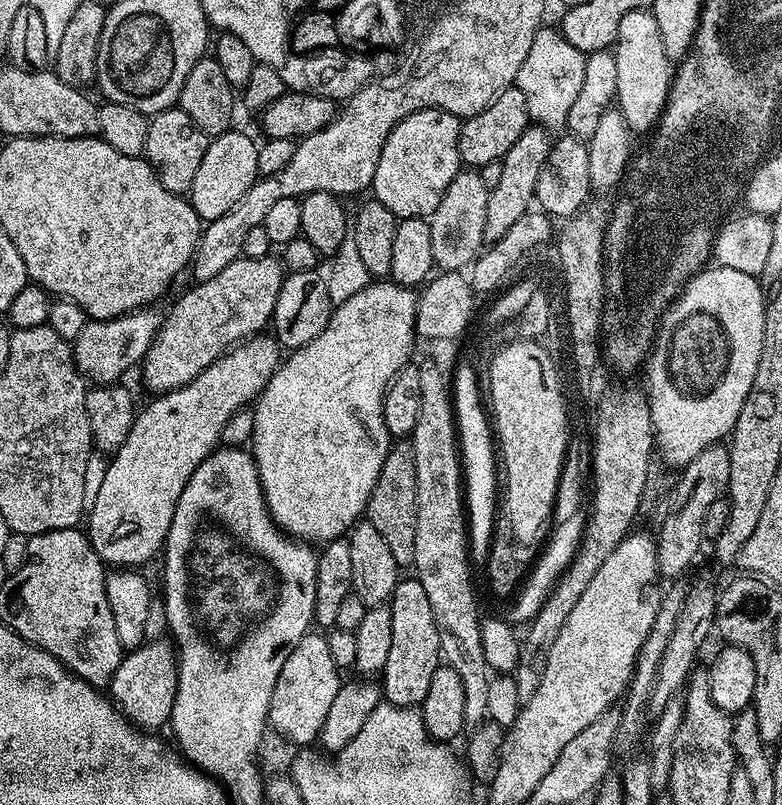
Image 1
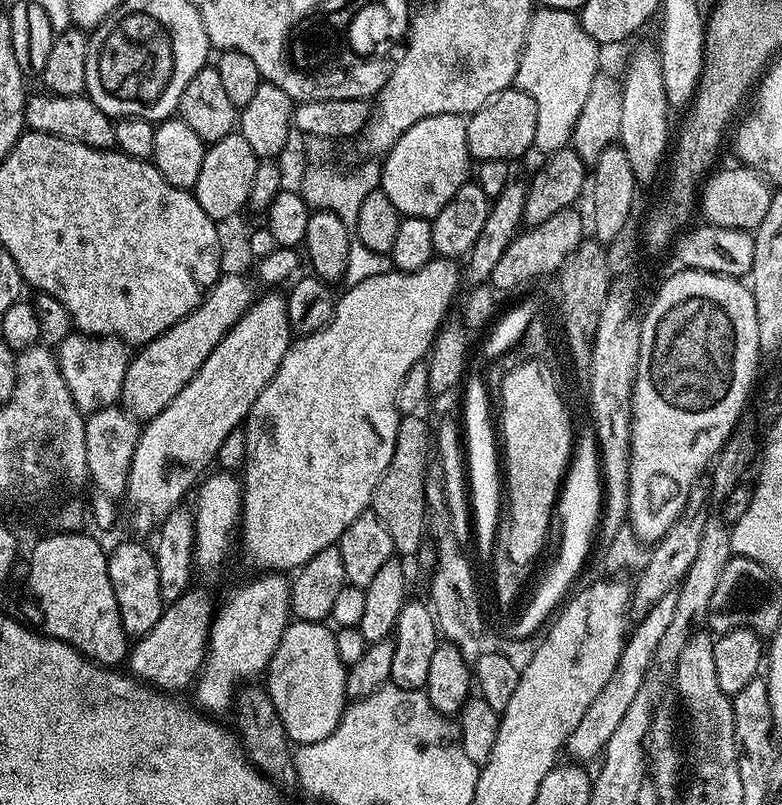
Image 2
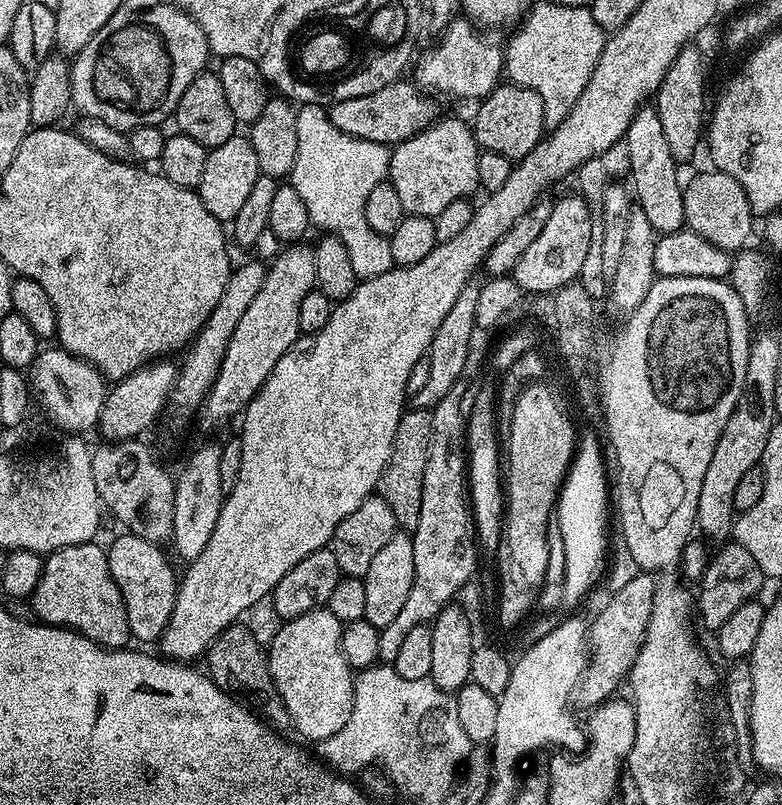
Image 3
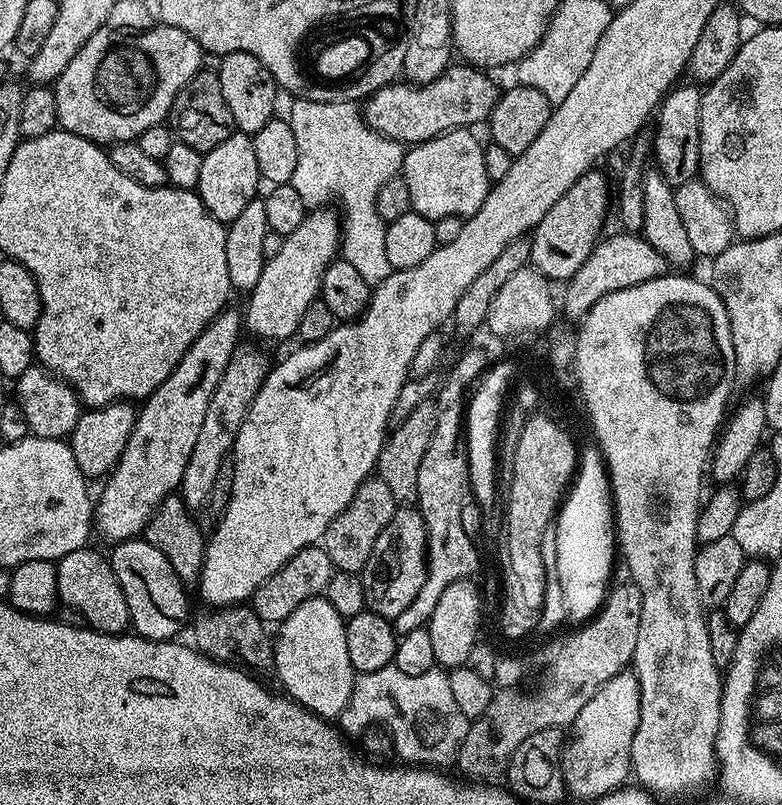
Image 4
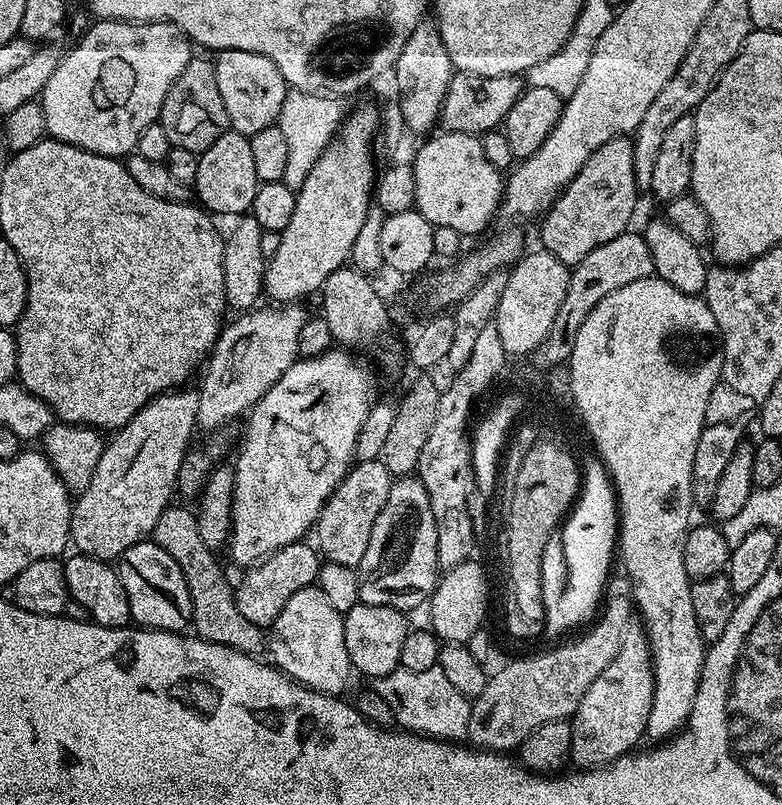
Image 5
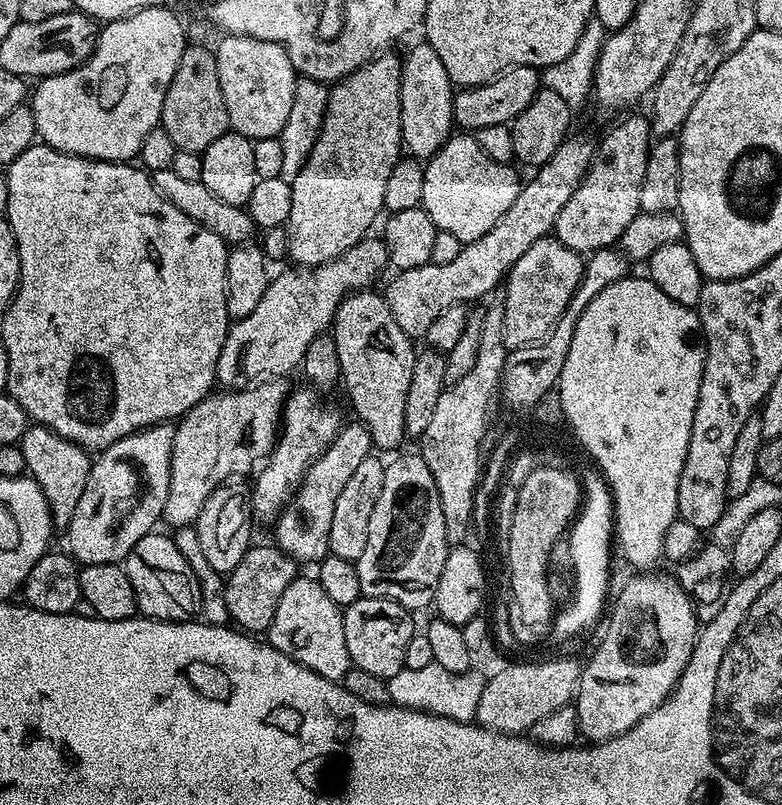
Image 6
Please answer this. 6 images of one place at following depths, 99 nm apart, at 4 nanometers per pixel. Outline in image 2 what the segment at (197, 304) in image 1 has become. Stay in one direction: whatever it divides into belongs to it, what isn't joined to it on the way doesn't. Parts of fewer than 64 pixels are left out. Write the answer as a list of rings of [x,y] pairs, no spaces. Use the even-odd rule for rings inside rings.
[[[221,275],[212,291],[205,296],[194,311],[182,318],[170,330],[158,334],[149,344],[143,345],[140,352],[128,361],[126,378],[122,382],[122,394],[119,403],[127,408],[131,416],[141,422],[153,420],[198,374],[202,362],[210,358],[214,346],[242,318],[242,314],[254,303],[252,296],[253,281],[244,276]],[[252,283],[252,284],[251,284]]]

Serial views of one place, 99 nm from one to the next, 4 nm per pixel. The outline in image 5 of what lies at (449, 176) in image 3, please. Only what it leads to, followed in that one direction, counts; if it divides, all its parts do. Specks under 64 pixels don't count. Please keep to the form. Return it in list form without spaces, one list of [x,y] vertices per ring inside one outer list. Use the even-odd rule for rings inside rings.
[[[440,130],[425,140],[428,141],[416,152],[416,160],[411,161],[416,187],[415,211],[437,228],[450,226],[450,230],[458,230],[461,238],[482,231],[492,219],[497,219],[504,198],[506,180],[501,169],[490,166],[480,136]]]

